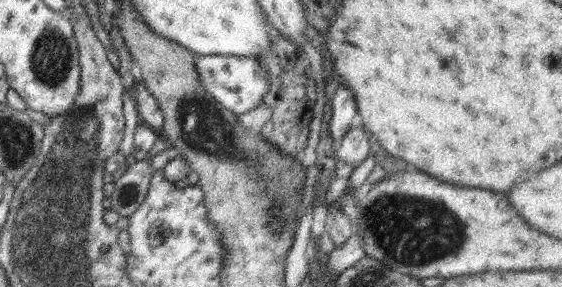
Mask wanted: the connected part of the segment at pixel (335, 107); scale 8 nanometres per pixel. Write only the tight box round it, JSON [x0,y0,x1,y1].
[329,86,357,143]

